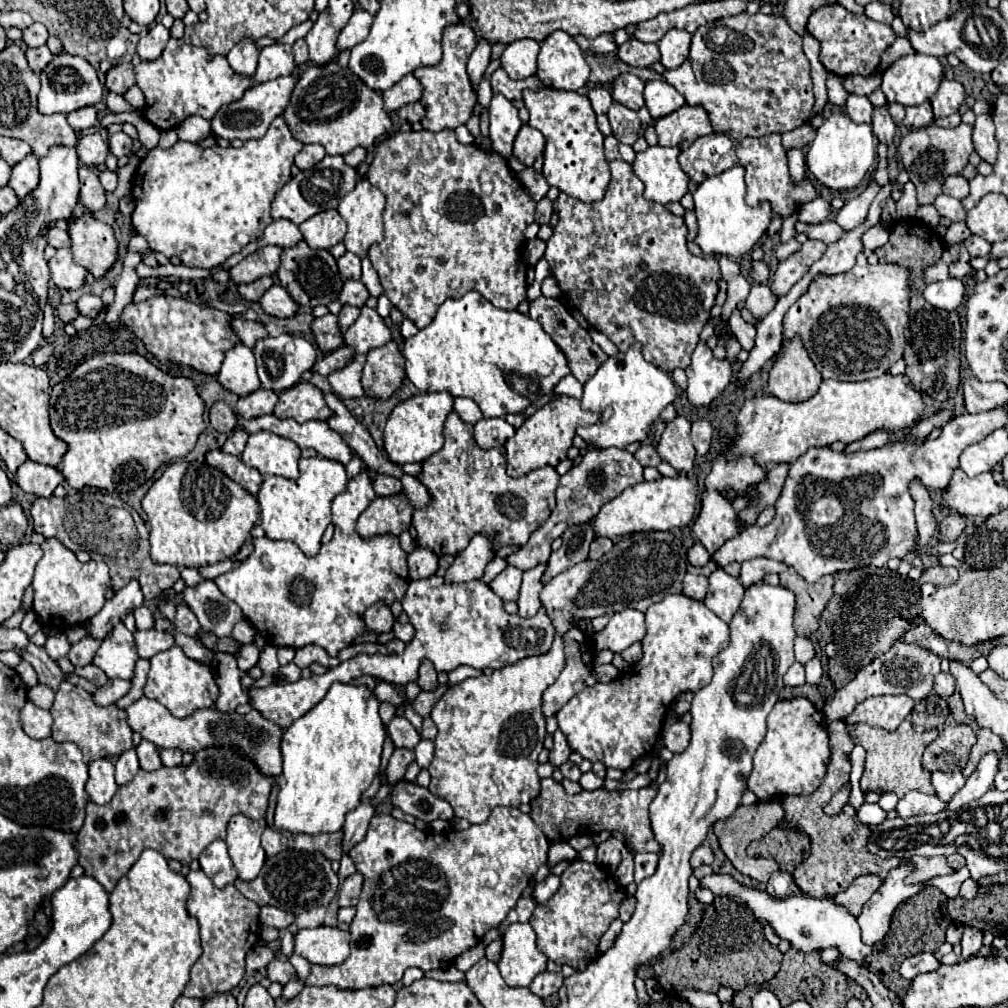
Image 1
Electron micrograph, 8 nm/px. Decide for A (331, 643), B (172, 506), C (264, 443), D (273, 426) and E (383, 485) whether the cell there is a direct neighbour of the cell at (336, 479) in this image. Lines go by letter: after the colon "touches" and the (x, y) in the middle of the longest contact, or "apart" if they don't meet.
A: touches (296, 546)
B: touches (259, 509)
C: touches (287, 477)
D: touches (331, 459)
E: apart

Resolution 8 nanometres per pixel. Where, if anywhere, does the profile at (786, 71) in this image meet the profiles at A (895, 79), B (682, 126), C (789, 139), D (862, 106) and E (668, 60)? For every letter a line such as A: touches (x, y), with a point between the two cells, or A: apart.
A: apart
B: touches (705, 110)
C: touches (795, 127)
D: apart
E: touches (686, 58)

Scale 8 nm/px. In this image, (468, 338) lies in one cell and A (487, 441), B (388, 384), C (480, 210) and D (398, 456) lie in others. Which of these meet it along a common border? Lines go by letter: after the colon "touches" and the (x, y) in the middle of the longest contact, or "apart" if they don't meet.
A: touches (493, 417)
B: touches (404, 361)
C: touches (461, 297)
D: touches (438, 391)

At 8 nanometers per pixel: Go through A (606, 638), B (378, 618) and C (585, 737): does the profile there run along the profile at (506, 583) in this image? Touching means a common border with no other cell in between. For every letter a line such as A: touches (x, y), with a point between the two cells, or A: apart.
A: apart
B: apart
C: apart

